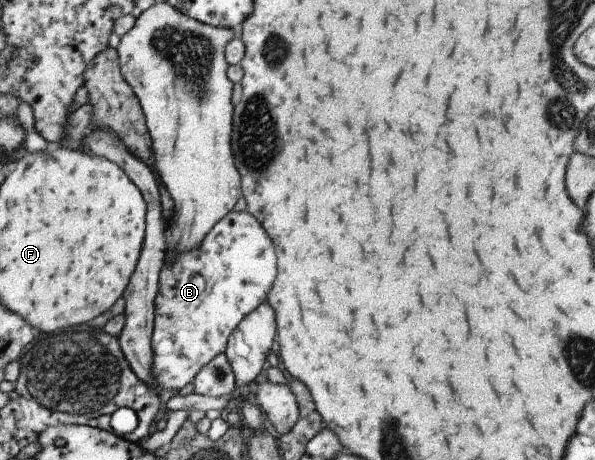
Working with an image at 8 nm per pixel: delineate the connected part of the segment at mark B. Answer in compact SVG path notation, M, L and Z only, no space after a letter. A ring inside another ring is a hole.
M231 210L211 228L197 247L180 253L164 264L157 297L154 299L156 308L152 331L152 380L156 389L179 391L185 385L193 383L194 377L206 363L224 353L228 339L239 322L268 299L275 275L277 255L273 241L269 239L261 223L246 210Z

